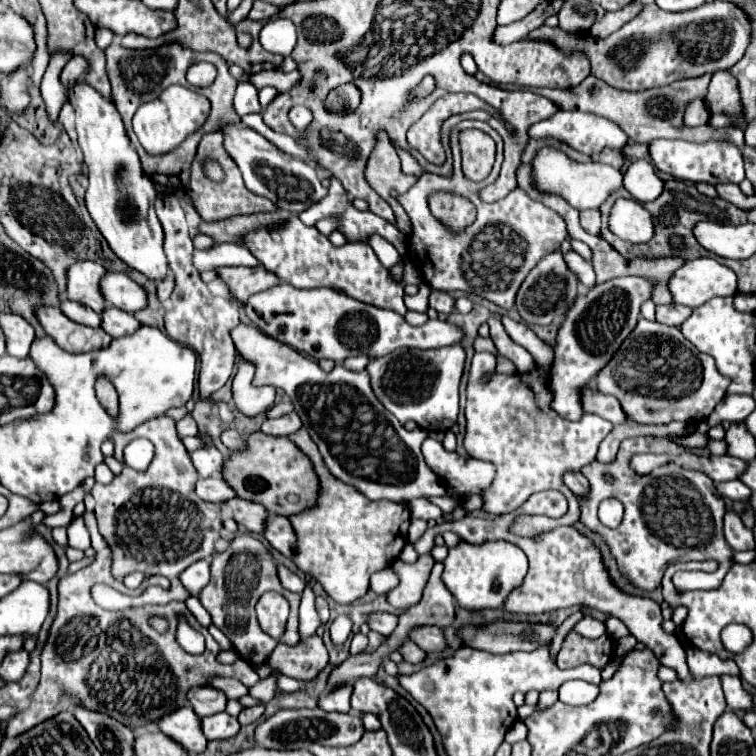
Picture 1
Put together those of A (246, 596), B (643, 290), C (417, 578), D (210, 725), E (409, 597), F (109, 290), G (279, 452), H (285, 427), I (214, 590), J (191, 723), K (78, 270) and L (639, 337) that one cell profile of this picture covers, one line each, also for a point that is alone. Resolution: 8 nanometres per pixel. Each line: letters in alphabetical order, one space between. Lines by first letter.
A I
B
C E
D
F
G
H
J
K
L

